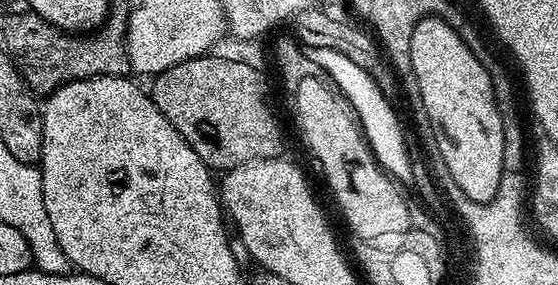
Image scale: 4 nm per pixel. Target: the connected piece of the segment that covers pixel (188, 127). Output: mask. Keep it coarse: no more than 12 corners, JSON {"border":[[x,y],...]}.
{"border":[[196,56],[152,77],[155,106],[211,170],[282,155],[269,84]]}

